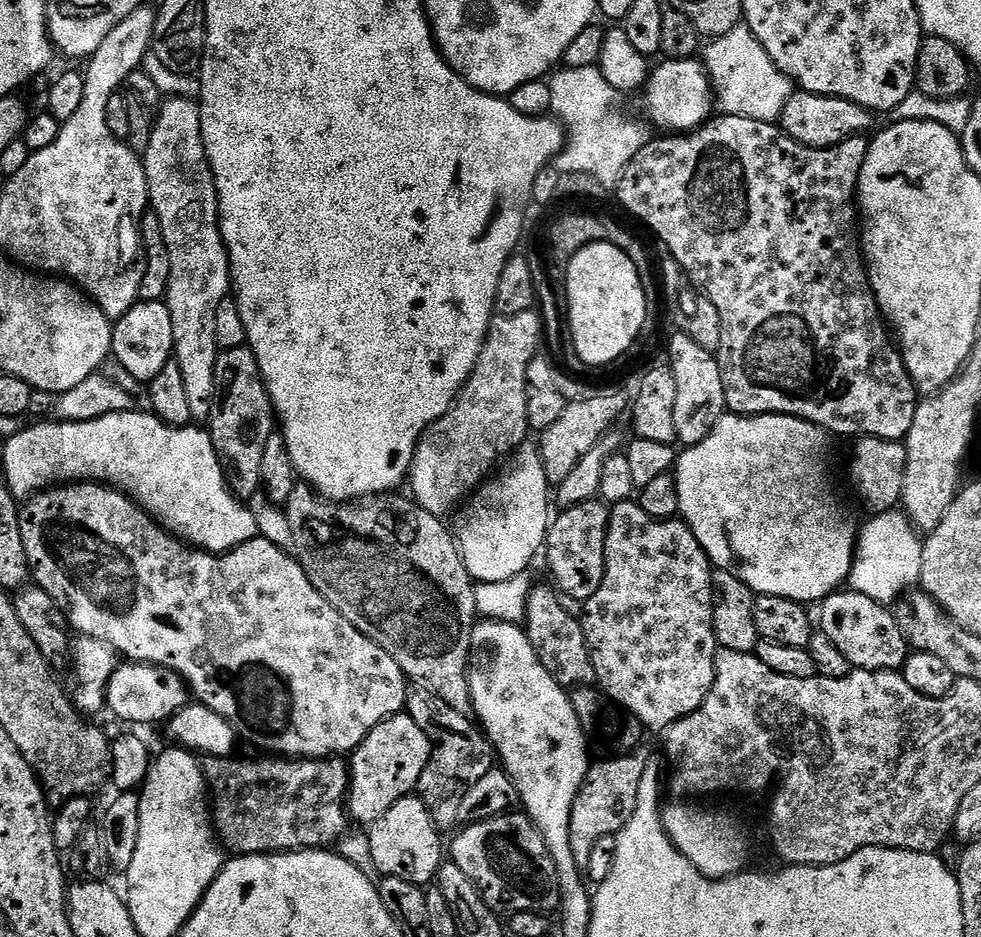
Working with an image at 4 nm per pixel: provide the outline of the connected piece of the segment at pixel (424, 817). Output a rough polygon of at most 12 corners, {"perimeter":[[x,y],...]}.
{"perimeter":[[421,797],[367,829],[368,856],[392,882],[437,879],[440,836]]}

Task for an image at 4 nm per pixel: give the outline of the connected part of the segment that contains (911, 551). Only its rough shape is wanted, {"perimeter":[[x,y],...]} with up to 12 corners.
{"perimeter":[[903,511],[859,529],[846,580],[892,606],[920,579],[922,544]]}

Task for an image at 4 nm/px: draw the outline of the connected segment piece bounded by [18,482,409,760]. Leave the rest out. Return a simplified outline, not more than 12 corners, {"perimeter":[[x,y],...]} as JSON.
{"perimeter":[[91,482],[18,512],[76,634],[272,758],[409,685],[268,540],[193,550]]}

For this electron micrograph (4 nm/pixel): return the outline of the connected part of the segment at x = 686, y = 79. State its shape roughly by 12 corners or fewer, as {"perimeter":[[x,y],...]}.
{"perimeter":[[665,59],[642,89],[668,134],[696,131],[714,108],[703,65]]}

